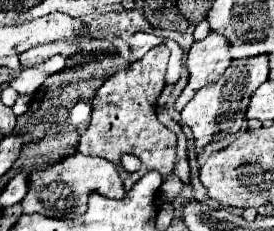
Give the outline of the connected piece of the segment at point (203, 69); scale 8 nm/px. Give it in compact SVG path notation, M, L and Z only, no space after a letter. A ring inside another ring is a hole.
M210 32L204 40L196 40L188 52L186 62L190 80L184 92L178 96L174 108L182 110L202 86L218 80L218 76L226 70L226 66L230 66L230 62L230 42L226 42L222 34Z

